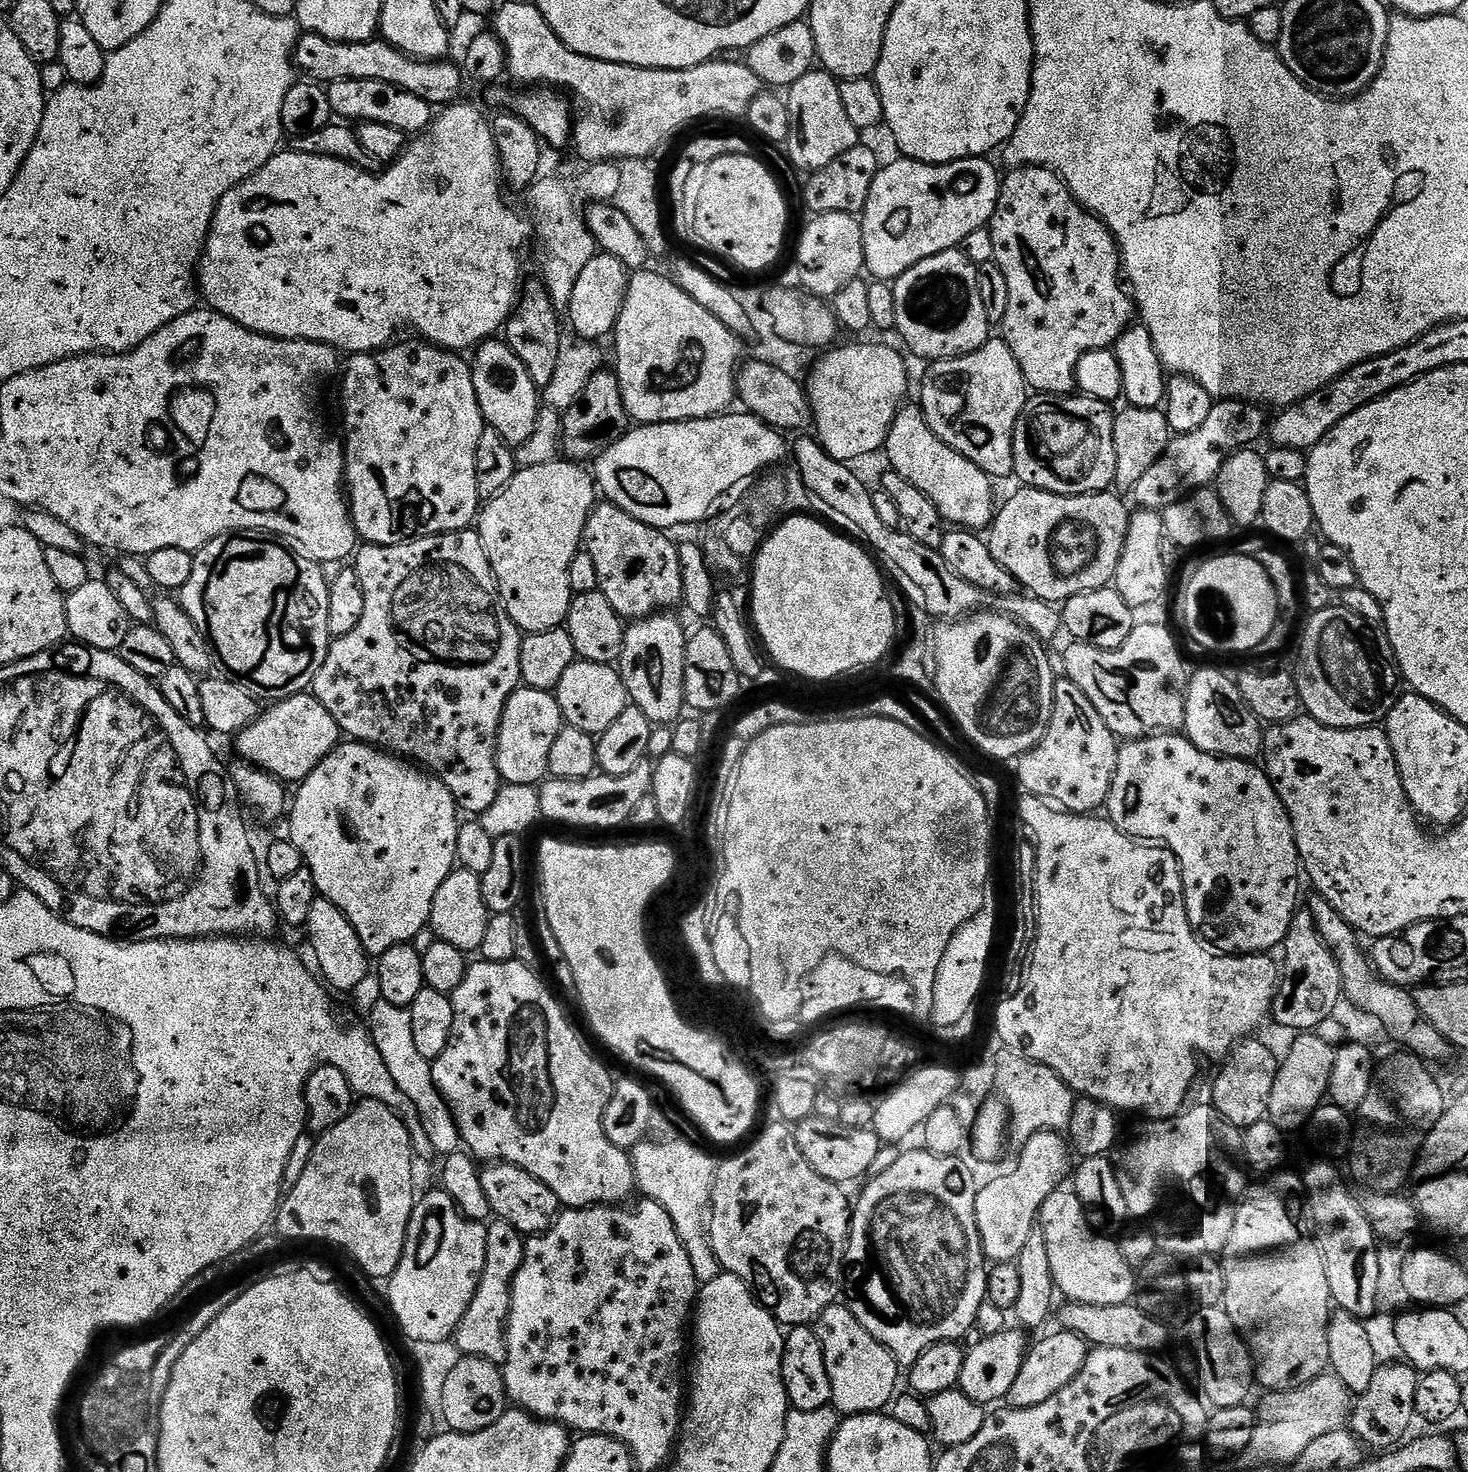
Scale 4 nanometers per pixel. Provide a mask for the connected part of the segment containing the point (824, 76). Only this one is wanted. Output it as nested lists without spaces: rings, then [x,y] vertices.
[[[813,70],[802,74],[802,78],[798,78],[798,82],[794,82],[791,88],[787,89],[786,99],[790,114],[790,134],[786,141],[786,149],[788,148],[788,156],[792,159],[793,166],[801,168],[804,174],[814,173],[822,166],[830,166],[830,162],[834,162],[834,158],[846,154],[846,150],[861,143],[861,133],[854,126],[854,122],[850,122],[850,118],[846,118],[846,109],[842,107],[840,81],[830,73]]]

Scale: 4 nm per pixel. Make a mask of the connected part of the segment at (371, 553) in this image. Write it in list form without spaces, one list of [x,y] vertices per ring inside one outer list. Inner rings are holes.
[[[479,531],[444,532],[440,536],[422,536],[394,546],[364,544],[355,553],[354,567],[362,582],[362,594],[366,594],[366,607],[362,609],[362,619],[359,620],[358,626],[354,626],[354,630],[350,630],[350,634],[335,637],[329,643],[326,662],[314,678],[310,689],[311,695],[315,696],[318,702],[322,702],[326,710],[330,710],[330,718],[338,722],[340,731],[345,737],[361,744],[371,744],[423,766],[444,783],[446,790],[450,790],[461,813],[484,812],[490,806],[490,802],[498,798],[502,787],[496,761],[496,739],[498,726],[502,722],[504,704],[510,698],[510,694],[514,694],[522,684],[520,679],[522,633],[502,606],[500,591],[496,589],[496,579],[492,573],[492,563],[488,561]]]

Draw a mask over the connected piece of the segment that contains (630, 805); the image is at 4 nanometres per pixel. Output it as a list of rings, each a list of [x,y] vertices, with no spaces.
[[[646,758],[638,762],[630,774],[621,776],[597,774],[585,780],[545,779],[538,788],[540,815],[545,821],[569,824],[572,828],[616,828],[619,824],[627,825],[638,802],[642,802],[642,798],[651,793],[653,767],[653,761]]]

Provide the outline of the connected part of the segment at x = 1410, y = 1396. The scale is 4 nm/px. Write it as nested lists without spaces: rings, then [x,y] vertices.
[[[1381,1363],[1377,1367],[1369,1389],[1359,1393],[1350,1413],[1350,1431],[1359,1438],[1361,1444],[1369,1449],[1376,1448],[1372,1450],[1391,1450],[1397,1447],[1407,1437],[1404,1435],[1407,1434],[1412,1420],[1417,1419],[1414,1390],[1418,1386],[1420,1376],[1411,1364],[1399,1363]]]

